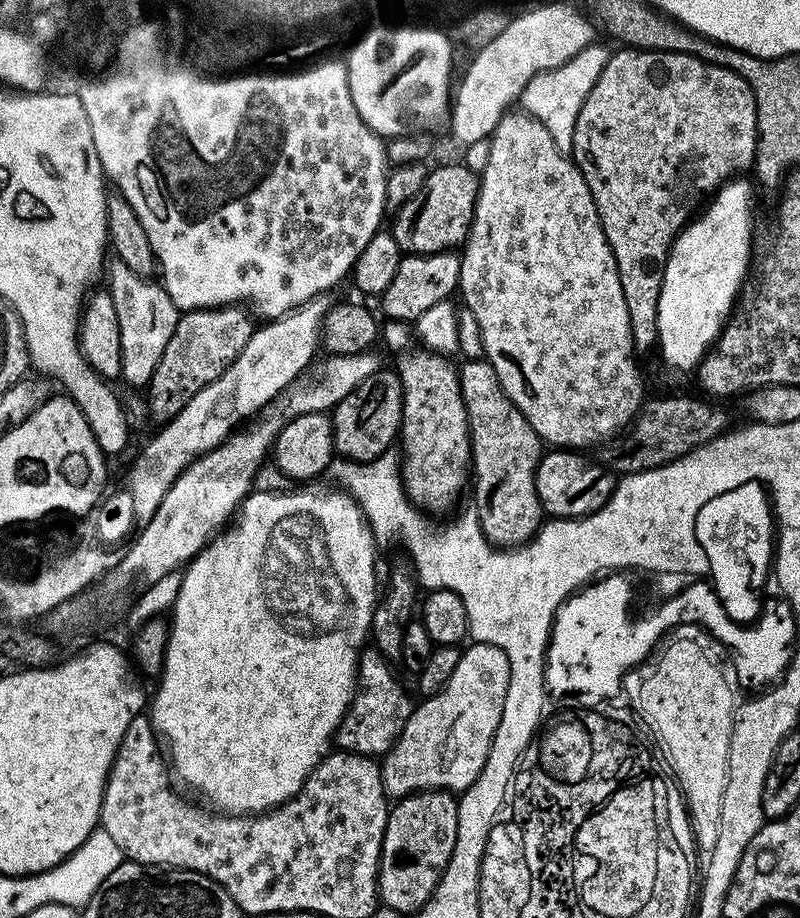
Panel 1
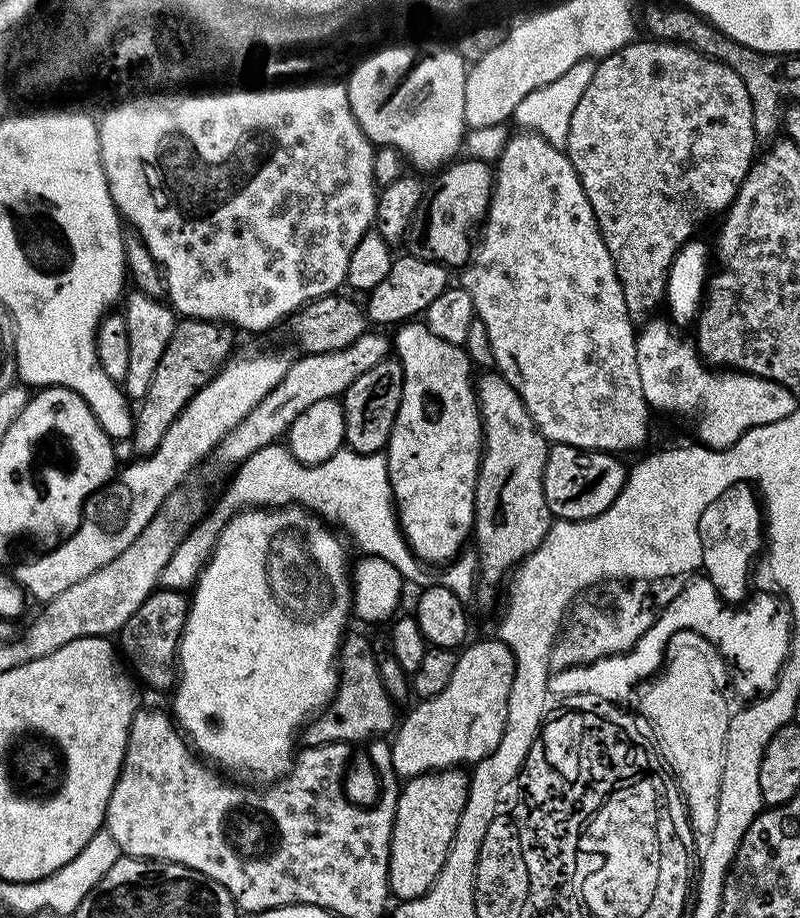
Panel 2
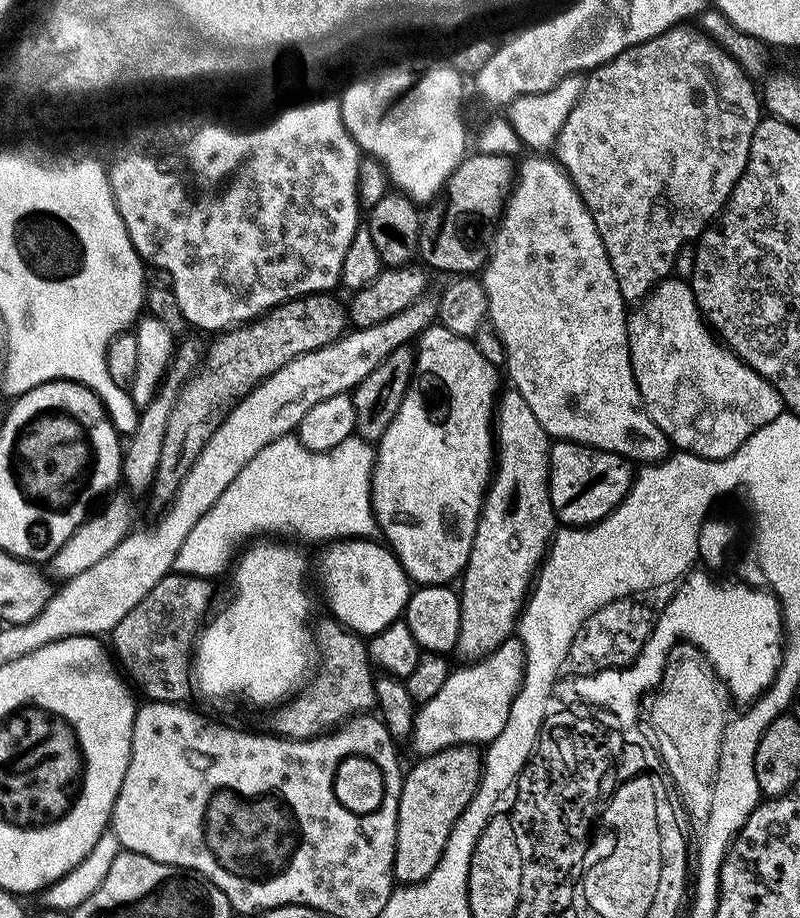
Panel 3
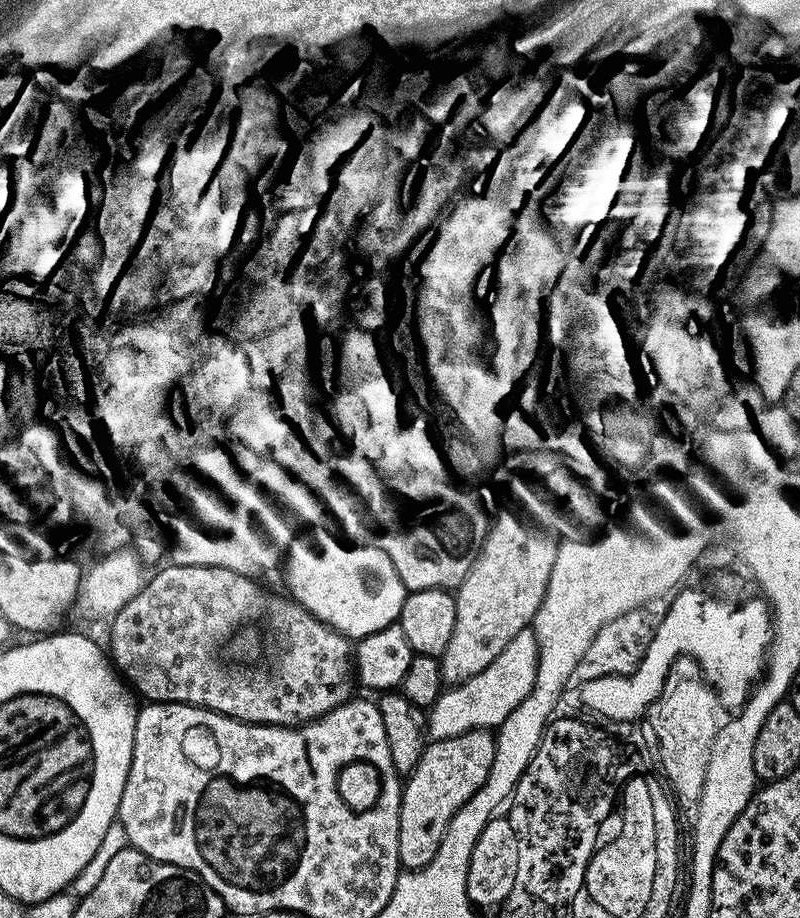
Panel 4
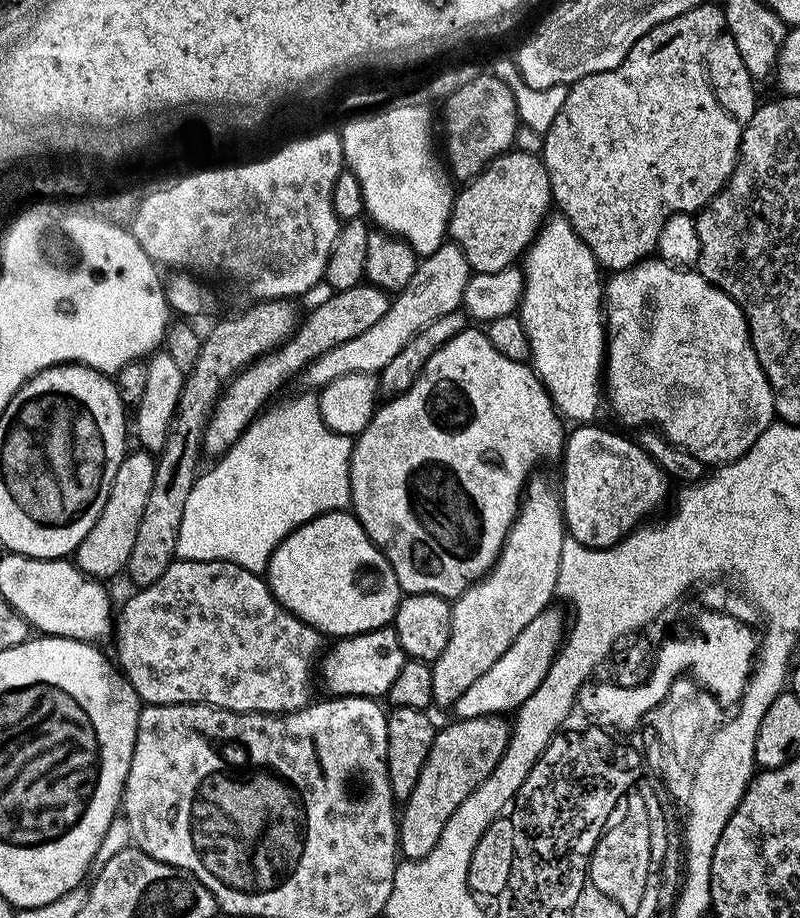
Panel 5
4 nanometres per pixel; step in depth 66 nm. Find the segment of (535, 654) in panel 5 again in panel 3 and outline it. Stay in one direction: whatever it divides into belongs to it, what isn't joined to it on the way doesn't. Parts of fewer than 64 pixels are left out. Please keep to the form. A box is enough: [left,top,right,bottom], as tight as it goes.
[410,638,526,757]

